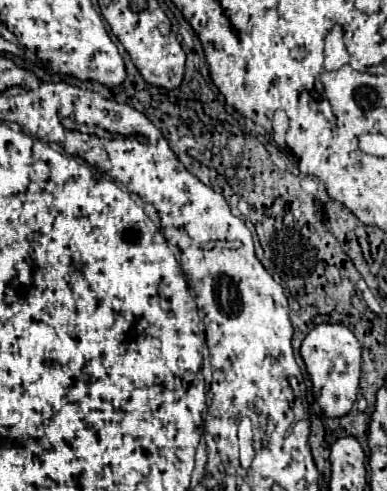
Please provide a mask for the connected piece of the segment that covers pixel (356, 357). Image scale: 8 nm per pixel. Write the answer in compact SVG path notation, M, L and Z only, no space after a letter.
M321 323L309 331L299 349L313 383L313 395L325 417L343 417L351 411L361 377L361 345L345 325Z

